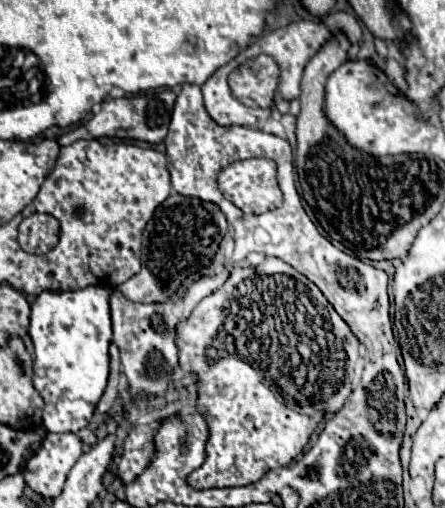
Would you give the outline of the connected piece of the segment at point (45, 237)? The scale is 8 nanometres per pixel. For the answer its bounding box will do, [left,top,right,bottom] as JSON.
[19,213,59,253]

